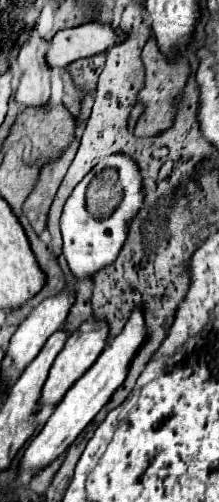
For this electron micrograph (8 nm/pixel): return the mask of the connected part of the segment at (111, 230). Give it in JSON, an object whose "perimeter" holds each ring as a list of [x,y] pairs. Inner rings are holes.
{"perimeter":[[[114,152],[108,156],[108,164],[116,164],[116,168],[120,168],[120,180],[124,180],[124,188],[128,188],[128,196],[124,196],[124,204],[120,204],[120,208],[108,220],[104,220],[104,224],[100,224],[100,220],[92,220],[92,216],[88,216],[88,212],[84,212],[84,184],[78,184],[72,190],[72,194],[68,196],[62,216],[60,216],[60,232],[62,232],[62,240],[64,240],[62,252],[64,252],[64,258],[68,262],[72,276],[76,280],[88,280],[88,278],[92,280],[96,276],[96,272],[114,264],[114,260],[118,258],[118,254],[126,242],[132,220],[144,206],[144,196],[146,196],[144,180],[142,180],[140,166],[136,164],[136,160],[132,160],[126,152]]]}

